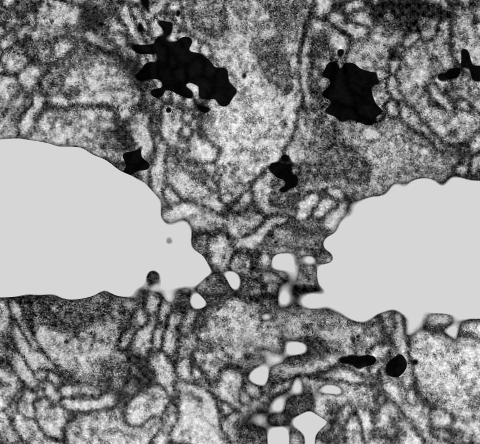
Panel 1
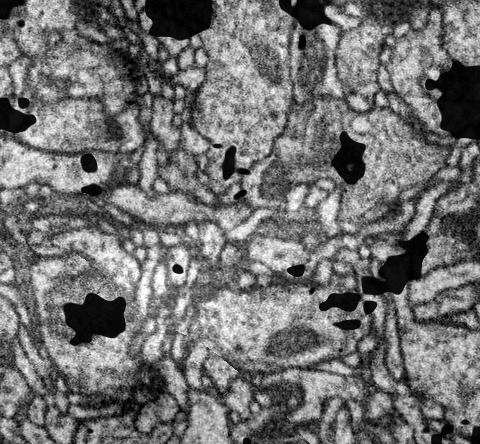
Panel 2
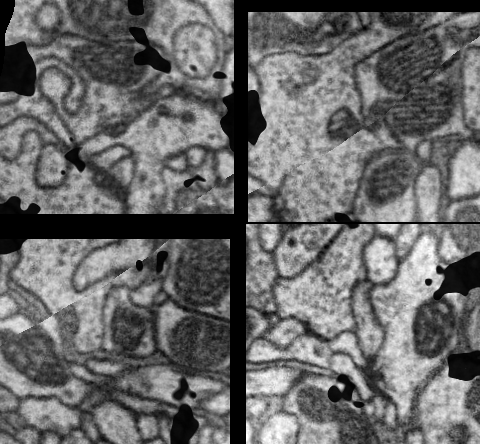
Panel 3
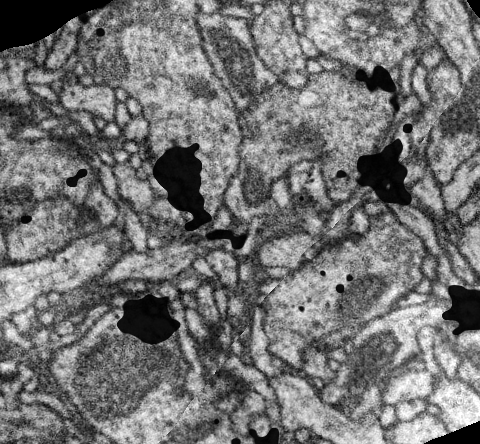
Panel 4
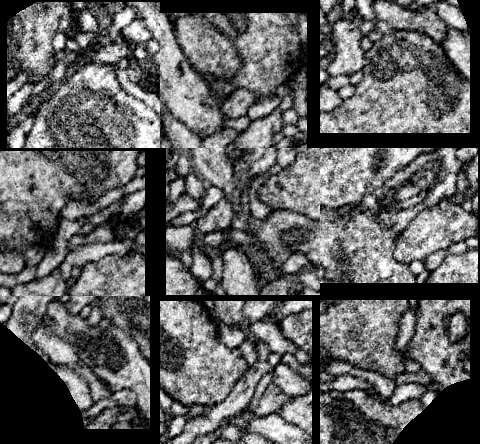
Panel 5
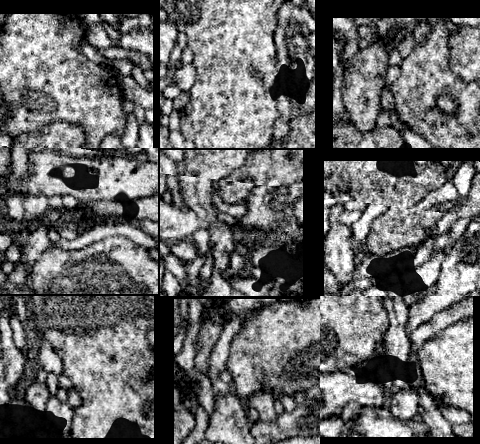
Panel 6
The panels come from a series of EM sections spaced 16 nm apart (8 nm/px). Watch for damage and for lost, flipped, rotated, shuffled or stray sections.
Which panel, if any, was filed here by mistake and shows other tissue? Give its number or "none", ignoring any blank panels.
3

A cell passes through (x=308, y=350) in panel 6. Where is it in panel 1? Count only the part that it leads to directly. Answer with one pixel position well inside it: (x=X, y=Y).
(x=303, y=333)

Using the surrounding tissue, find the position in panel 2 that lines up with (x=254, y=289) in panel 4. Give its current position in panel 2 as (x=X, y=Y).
(x=228, y=272)

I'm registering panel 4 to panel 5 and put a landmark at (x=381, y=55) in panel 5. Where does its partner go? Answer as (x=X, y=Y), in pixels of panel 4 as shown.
(x=101, y=66)

